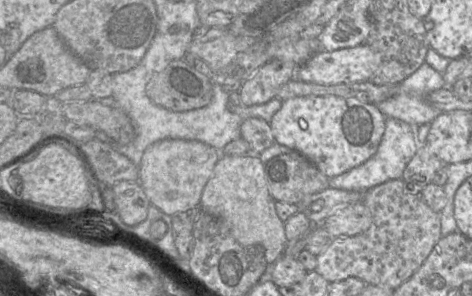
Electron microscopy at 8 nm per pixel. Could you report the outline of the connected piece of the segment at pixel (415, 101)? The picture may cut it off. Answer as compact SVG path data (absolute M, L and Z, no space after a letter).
M424 62L399 84L398 94L376 106L387 118L402 120L416 128L430 124L442 113L426 101L426 96L444 87L446 84L442 74Z

